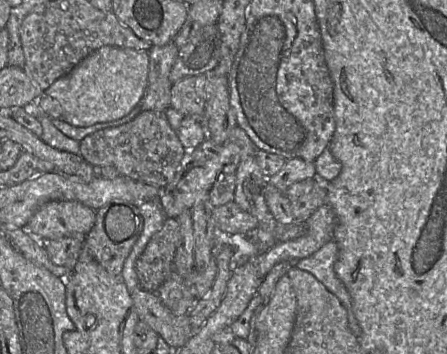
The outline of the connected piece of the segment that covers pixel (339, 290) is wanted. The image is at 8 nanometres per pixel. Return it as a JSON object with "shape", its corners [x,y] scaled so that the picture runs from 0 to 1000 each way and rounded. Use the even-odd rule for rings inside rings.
{"shape":[[[740,678],[696,723],[662,737],[658,751],[698,774],[732,819],[761,847],[776,879],[781,927],[790,946],[803,955],[810,932],[790,884],[783,833],[747,766],[756,712],[758,703],[752,681]]]}

